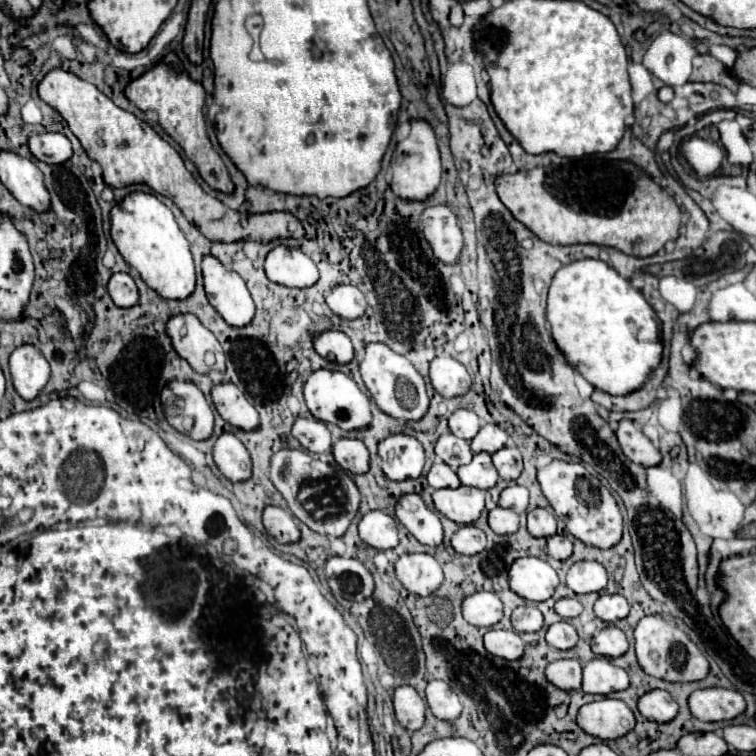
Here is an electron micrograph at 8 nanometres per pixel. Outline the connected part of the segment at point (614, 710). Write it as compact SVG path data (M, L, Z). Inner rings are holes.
M601 698L581 706L577 724L591 736L611 740L631 732L635 726L635 716L625 702L615 698Z

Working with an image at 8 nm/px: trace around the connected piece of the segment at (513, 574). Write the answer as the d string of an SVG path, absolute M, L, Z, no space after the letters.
M519 558L509 568L509 586L531 602L549 600L559 584L553 566L541 558Z

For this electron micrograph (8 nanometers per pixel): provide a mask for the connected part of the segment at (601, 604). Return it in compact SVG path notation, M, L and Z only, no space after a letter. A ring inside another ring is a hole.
M601 594L595 602L595 614L605 622L617 622L629 614L629 604L621 594Z

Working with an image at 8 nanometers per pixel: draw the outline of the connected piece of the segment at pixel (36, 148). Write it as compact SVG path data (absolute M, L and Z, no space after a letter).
M57 132L31 136L29 148L31 148L31 154L45 164L63 164L73 154L71 142L63 134L57 134Z

